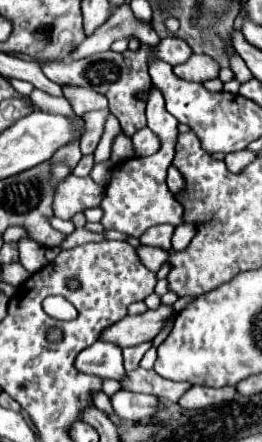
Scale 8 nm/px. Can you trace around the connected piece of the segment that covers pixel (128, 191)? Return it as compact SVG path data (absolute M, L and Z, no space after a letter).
M158 89L150 91L146 104L146 118L147 126L160 138L160 149L150 157L134 157L126 163L116 165L100 205L104 211L102 217L104 229L116 229L132 237L140 237L152 225L170 223L176 227L182 223L182 205L174 199L174 195L166 187L166 171L172 165L176 153L178 119L174 119L166 111L162 93Z

